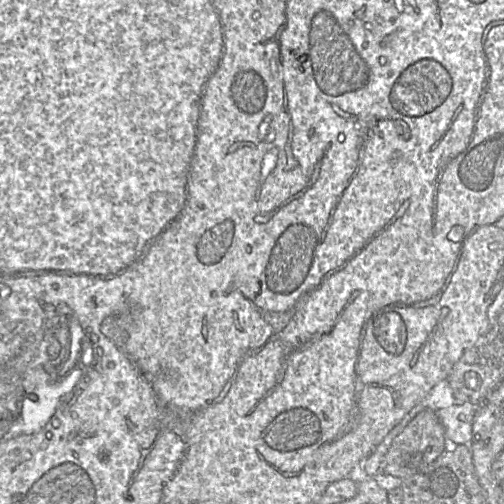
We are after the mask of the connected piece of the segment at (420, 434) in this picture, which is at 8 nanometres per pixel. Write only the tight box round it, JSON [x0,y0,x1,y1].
[380,409,448,478]

